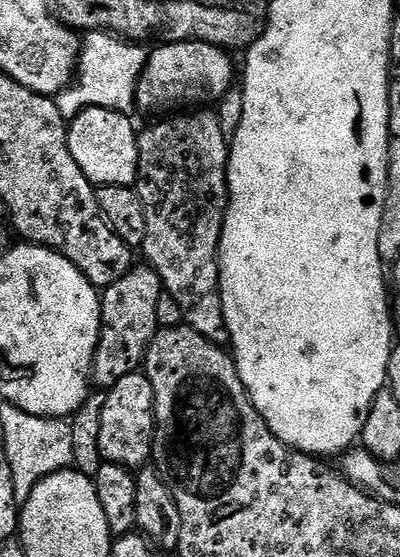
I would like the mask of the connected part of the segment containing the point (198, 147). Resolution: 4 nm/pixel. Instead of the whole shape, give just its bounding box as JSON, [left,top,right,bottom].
[135,110,229,346]

